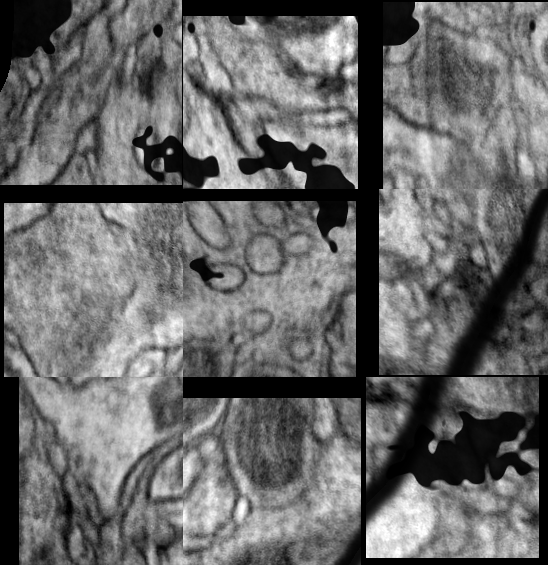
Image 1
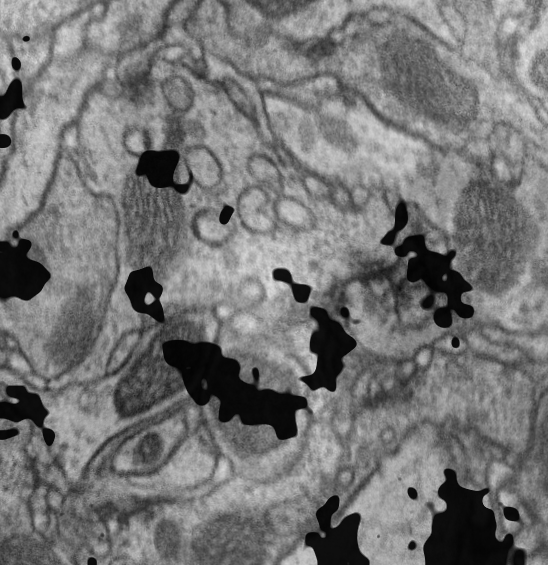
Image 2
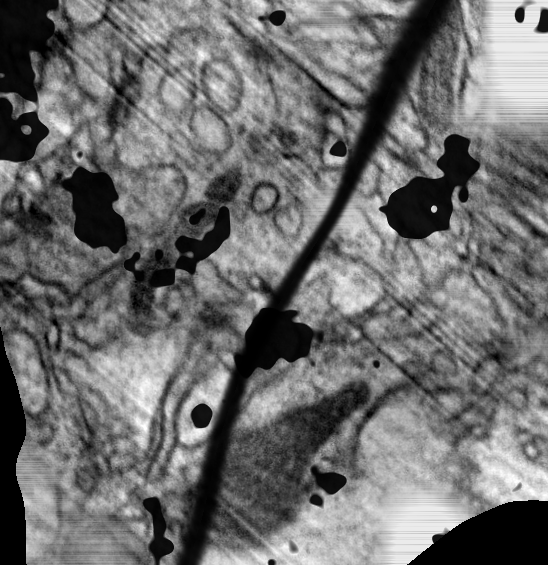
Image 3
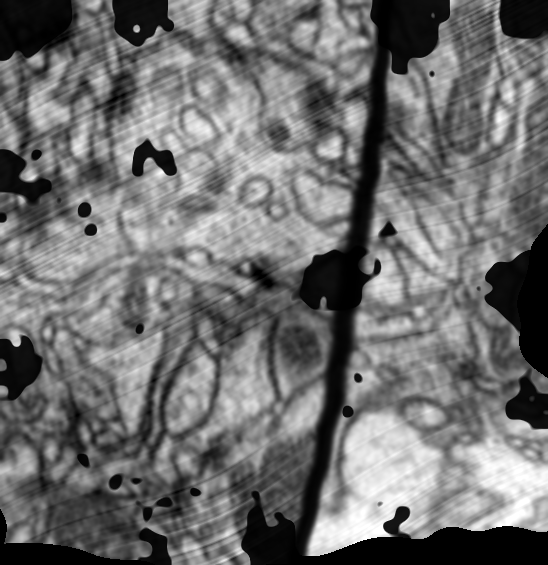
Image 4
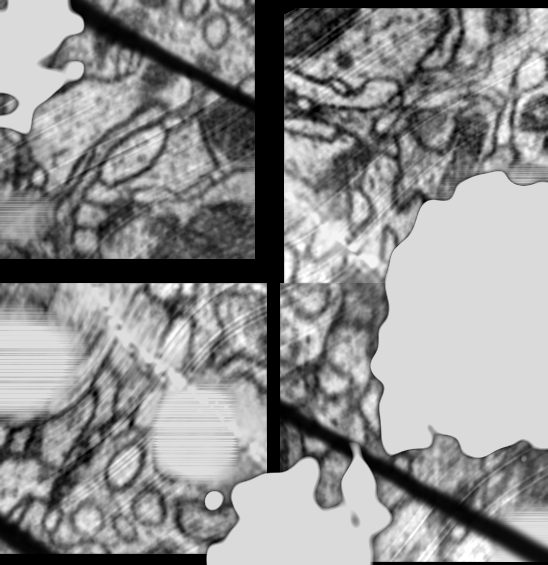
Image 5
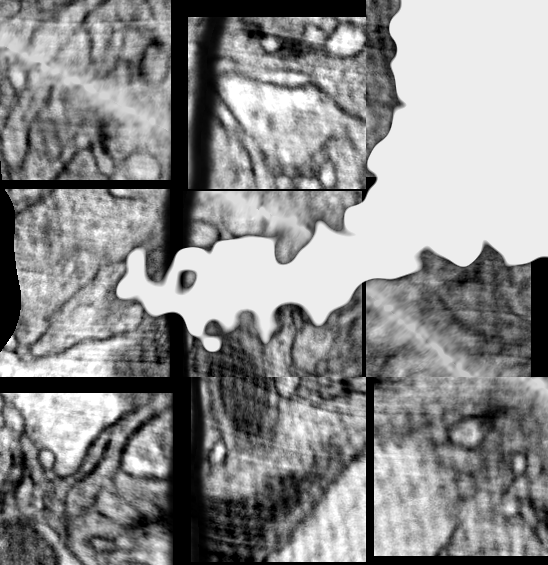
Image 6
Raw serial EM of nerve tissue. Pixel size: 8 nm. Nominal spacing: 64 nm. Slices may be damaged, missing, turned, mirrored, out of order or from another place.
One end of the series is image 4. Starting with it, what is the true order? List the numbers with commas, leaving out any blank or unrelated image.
4, 3, 5, 6, 1, 2

